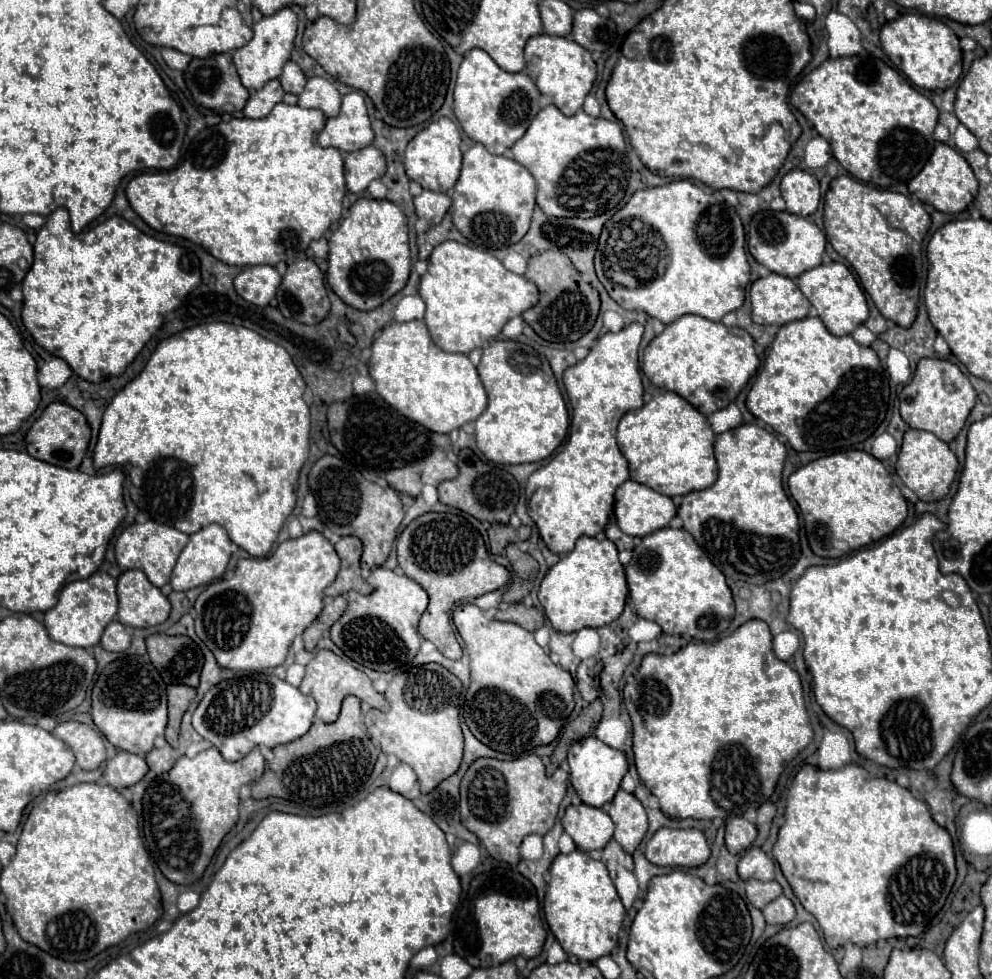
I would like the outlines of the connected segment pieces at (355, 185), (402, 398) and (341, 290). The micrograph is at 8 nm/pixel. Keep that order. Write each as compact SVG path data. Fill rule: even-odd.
M375 146L345 154L345 180L347 188L355 194L367 190L369 182L385 174L385 156Z
M423 320L385 326L371 352L369 374L377 384L377 394L397 412L431 432L449 434L473 422L487 408L487 394L475 366L465 354L449 354L435 346Z
M359 198L329 238L327 282L331 290L357 310L373 310L405 286L409 270L411 252L405 214L389 200Z

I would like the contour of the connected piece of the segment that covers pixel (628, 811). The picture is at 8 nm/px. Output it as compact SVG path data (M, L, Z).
M619 790L609 804L609 816L615 822L615 840L631 854L647 832L647 814L643 804L633 794Z

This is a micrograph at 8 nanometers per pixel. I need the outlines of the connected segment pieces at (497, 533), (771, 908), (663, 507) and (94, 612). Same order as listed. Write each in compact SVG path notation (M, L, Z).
M493 524L489 530L489 544L491 544L491 552L493 554L501 554L503 548L511 542L523 542L529 536L529 528L521 526L521 528L511 528L511 526L501 526L501 524Z
M779 896L763 908L767 924L789 924L795 918L795 906L787 896Z
M627 480L615 492L617 526L629 536L647 536L661 530L675 514L677 508L669 496L635 480Z
M95 572L87 580L69 582L61 594L55 608L45 612L45 628L49 638L67 646L93 648L99 644L103 630L117 616L117 594L115 580L105 572Z

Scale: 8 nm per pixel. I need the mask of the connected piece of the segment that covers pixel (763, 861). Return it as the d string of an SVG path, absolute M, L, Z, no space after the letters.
M749 848L743 852L739 860L739 878L755 878L755 880L773 880L775 878L775 866L773 860L761 850L761 848Z

